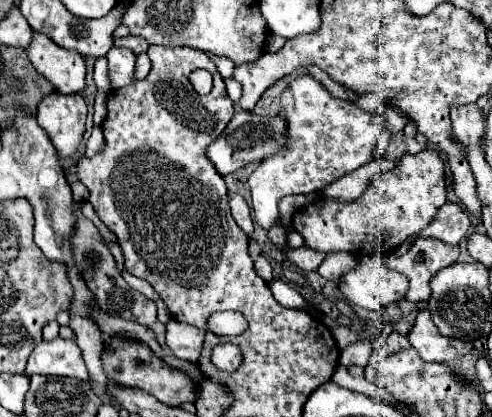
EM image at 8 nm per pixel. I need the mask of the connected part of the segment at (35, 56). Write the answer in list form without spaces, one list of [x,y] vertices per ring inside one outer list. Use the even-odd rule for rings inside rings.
[[[34,33],[28,47],[28,59],[60,93],[80,93],[84,89],[86,65],[80,53],[60,49],[42,33]]]

